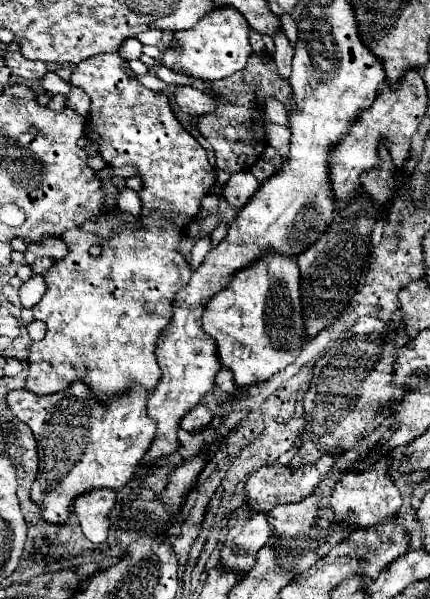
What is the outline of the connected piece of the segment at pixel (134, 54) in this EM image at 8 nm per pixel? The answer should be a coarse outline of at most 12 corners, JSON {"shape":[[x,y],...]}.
{"shape":[[126,39],[118,51],[124,59],[138,59],[142,43]]}

